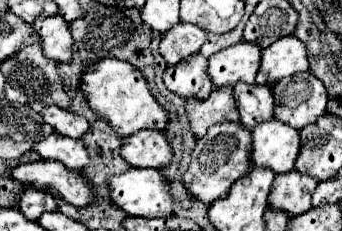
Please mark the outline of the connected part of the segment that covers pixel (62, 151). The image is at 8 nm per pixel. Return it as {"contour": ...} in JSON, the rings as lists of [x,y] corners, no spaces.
{"contour":[[[50,134],[46,140],[38,142],[38,146],[34,146],[34,152],[38,152],[42,160],[58,160],[70,170],[80,170],[88,164],[88,152],[82,142],[64,138],[60,134]]]}

